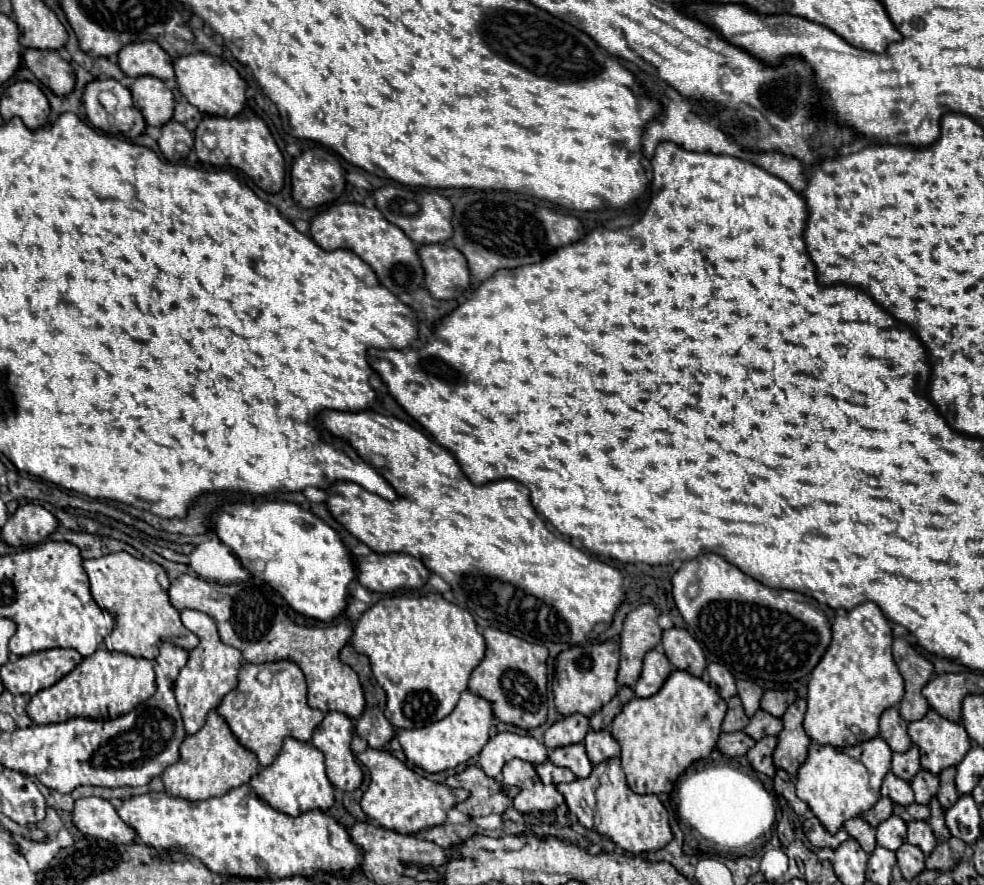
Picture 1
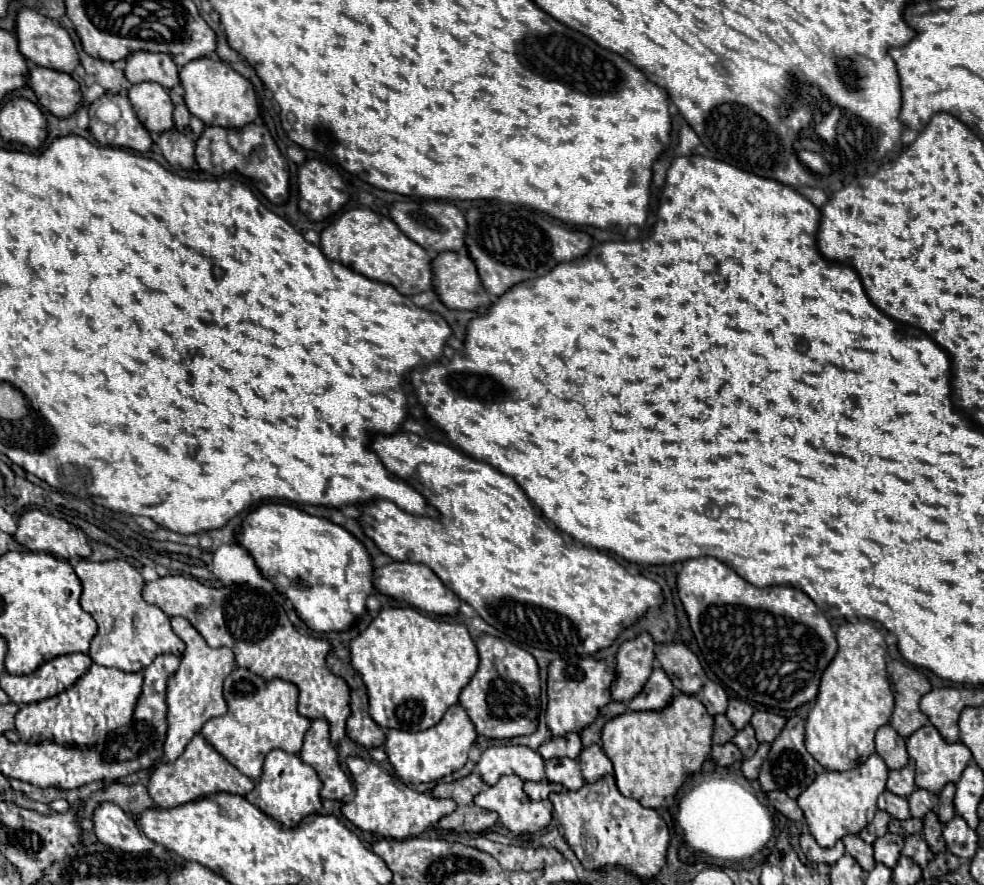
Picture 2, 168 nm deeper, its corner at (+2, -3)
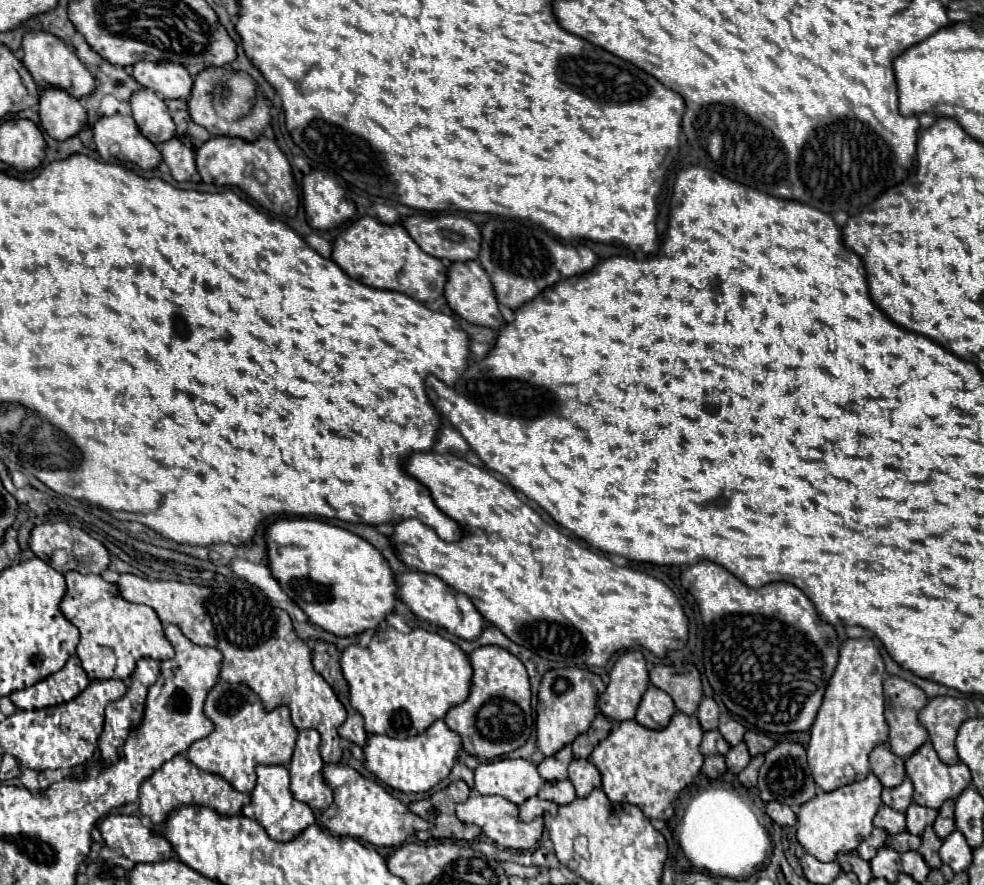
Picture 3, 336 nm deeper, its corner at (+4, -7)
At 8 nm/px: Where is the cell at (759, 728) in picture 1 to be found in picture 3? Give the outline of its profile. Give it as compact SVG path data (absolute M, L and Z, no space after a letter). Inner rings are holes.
M739 743L739 745L731 747L731 749L729 749L729 753L725 755L727 769L729 769L731 773L735 773L735 775L739 775L739 773L747 767L747 763L749 763L749 761L751 761L751 755L749 755L749 751L747 751L747 745L745 745L745 743Z

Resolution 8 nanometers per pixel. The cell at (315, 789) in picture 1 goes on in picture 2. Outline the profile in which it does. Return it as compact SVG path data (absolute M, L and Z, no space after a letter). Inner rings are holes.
M273 749L267 757L265 757L265 765L263 765L263 775L259 779L259 783L255 785L255 789L251 793L247 793L245 797L257 805L263 813L267 813L271 819L279 821L285 827L295 827L303 817L321 811L323 803L321 803L321 781L315 773L315 769L311 769L307 763L301 761L299 755L281 751L281 749Z

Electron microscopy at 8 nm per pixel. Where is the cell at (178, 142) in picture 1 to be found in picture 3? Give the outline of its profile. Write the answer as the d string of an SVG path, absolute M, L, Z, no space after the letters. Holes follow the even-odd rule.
M173 137L161 145L161 155L163 155L163 161L169 165L175 181L189 181L197 173L195 153L191 149L187 149L185 145L181 145L181 141L177 141L177 137Z

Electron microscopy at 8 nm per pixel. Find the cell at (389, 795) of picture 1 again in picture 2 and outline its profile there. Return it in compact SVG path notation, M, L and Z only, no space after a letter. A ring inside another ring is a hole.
M349 757L347 767L355 781L355 797L343 805L343 815L363 831L377 833L387 839L409 839L421 835L427 827L435 825L443 815L455 811L453 799L437 799L427 793L419 793L405 785L399 777L381 769L375 761L361 757Z

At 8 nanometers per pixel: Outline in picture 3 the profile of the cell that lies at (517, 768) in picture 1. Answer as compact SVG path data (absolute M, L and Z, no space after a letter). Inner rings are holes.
M473 793L467 801L463 801L455 807L455 813L463 823L473 823L473 825L481 827L485 837L489 837L493 843L497 843L505 849L519 849L519 851L533 849L539 843L539 837L543 833L543 819L535 819L531 823L521 823L519 821L519 807L513 805L511 801L505 801L503 797L497 797L497 795L483 797L483 795Z

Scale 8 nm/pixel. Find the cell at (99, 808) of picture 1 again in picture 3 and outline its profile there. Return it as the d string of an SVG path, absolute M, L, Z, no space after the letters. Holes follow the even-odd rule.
M109 815L101 821L99 829L105 845L121 849L133 863L165 861L173 855L171 843L163 835L145 827L135 815Z

